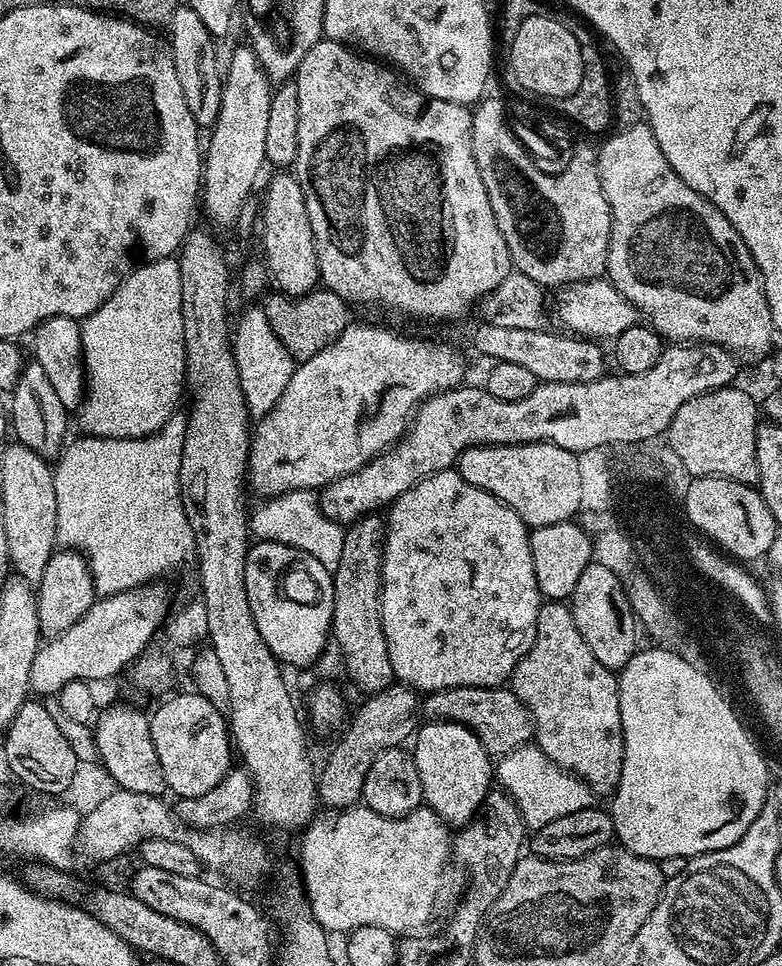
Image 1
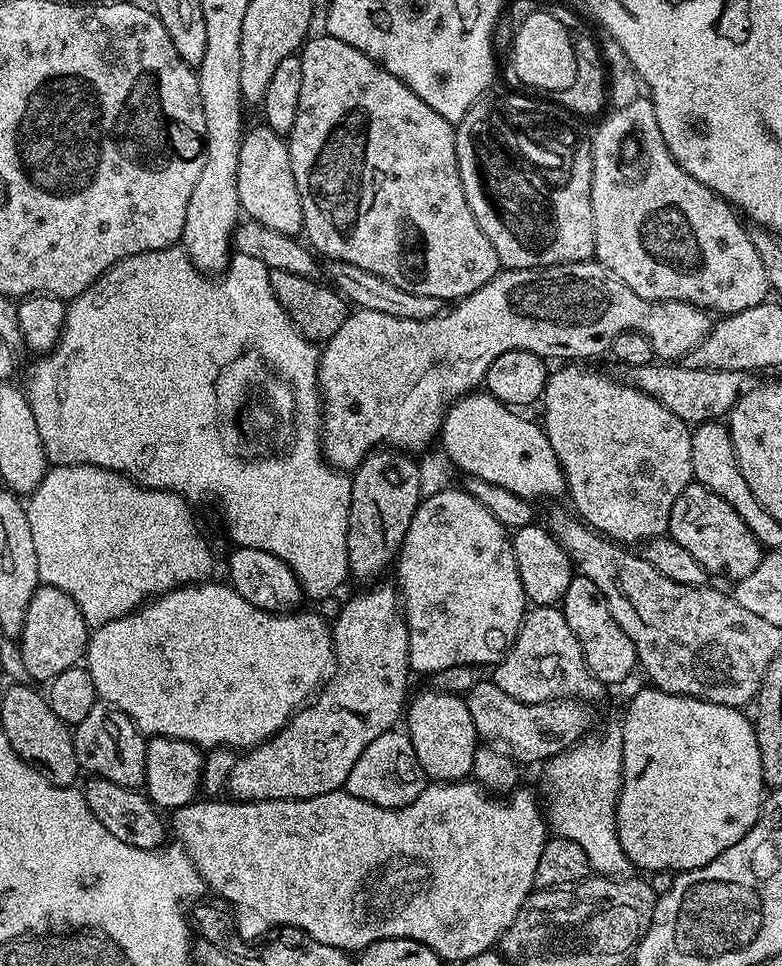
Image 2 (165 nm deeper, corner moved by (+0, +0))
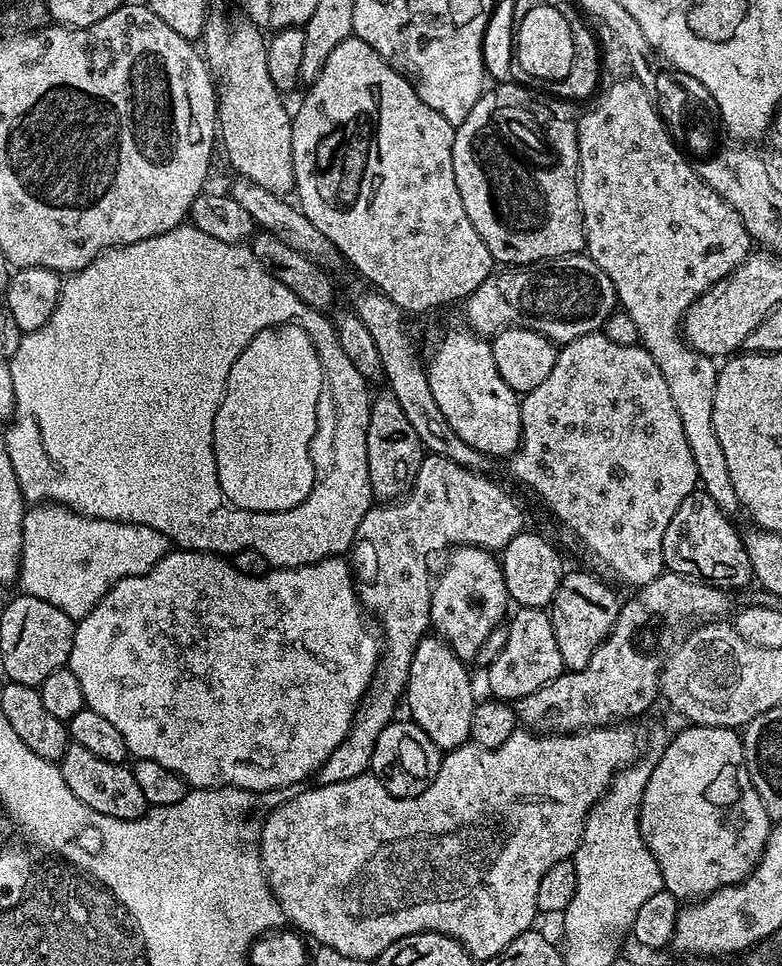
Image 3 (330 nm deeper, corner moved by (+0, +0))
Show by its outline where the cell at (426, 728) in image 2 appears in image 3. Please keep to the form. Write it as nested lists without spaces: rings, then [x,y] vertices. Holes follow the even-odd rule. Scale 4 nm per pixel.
[[[429,634],[418,642],[418,650],[414,650],[414,658],[410,662],[408,687],[406,689],[407,715],[413,724],[417,724],[426,734],[430,734],[430,742],[442,750],[451,750],[469,743],[470,714],[474,714],[474,706],[478,699],[477,693],[472,693],[472,680],[468,677],[469,665],[454,654],[452,647],[435,634]]]

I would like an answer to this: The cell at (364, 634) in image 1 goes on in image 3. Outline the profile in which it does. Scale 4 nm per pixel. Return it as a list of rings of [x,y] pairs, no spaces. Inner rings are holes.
[[[390,394],[383,395],[372,400],[370,422],[366,430],[366,462],[370,466],[373,497],[380,502],[395,502],[412,488],[418,466],[422,466],[426,453],[402,406],[398,406]]]

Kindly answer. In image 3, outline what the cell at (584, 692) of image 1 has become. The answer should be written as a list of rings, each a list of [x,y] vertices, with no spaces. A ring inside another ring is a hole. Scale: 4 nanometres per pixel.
[[[517,607],[511,613],[506,627],[508,637],[506,646],[502,646],[502,654],[494,658],[494,662],[486,669],[488,688],[498,700],[514,702],[526,694],[534,694],[546,682],[558,678],[565,671],[562,653],[558,650],[558,642],[554,638],[554,626],[551,615],[543,608]]]

